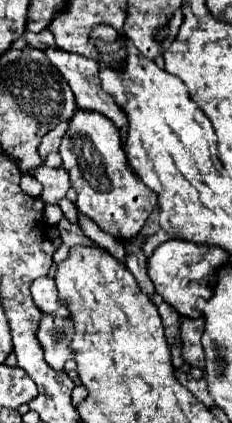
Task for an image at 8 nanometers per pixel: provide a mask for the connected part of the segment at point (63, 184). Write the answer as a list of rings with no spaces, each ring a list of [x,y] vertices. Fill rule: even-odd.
[[[41,165],[33,177],[43,183],[43,193],[41,197],[45,199],[45,203],[49,205],[55,205],[59,199],[63,199],[71,187],[71,179],[67,175],[67,171],[63,167],[59,169],[51,169],[47,165]]]

